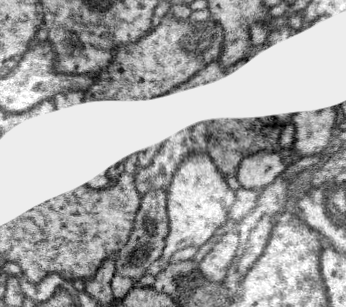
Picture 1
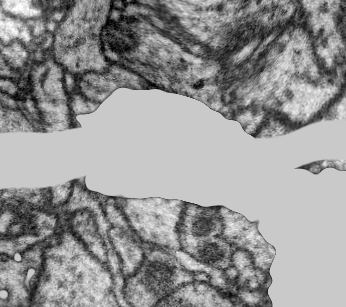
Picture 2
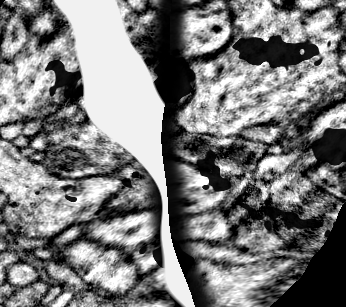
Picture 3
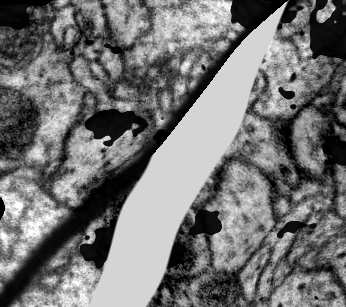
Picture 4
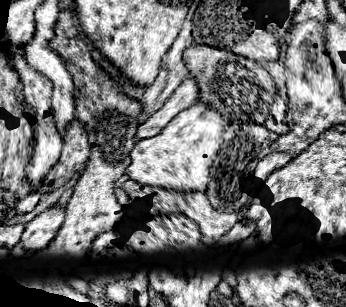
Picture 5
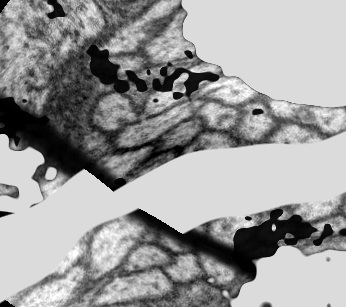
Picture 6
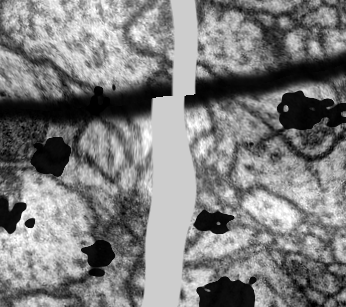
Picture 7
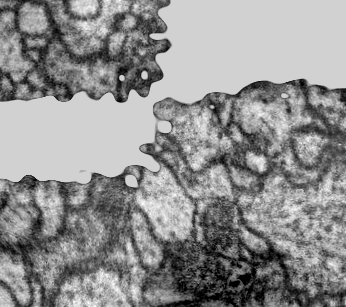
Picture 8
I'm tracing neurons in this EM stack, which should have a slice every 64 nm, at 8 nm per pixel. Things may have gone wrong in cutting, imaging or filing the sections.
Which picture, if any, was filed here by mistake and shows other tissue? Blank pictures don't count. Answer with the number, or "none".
6

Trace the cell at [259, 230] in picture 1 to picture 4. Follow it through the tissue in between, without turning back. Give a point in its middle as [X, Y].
[321, 230]

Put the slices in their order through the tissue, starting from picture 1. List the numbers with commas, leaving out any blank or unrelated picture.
1, 2, 3, 4, 7, 8, 5

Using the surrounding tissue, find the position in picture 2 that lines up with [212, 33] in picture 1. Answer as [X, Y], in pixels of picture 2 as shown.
[109, 31]

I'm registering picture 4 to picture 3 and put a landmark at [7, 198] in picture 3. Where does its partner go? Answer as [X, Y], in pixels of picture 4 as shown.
[298, 53]

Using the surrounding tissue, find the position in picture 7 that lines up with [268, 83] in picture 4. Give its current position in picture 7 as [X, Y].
[317, 154]

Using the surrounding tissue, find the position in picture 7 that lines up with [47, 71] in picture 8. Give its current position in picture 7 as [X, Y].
[334, 230]

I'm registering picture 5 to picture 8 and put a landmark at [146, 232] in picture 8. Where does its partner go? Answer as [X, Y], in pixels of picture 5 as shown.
[163, 123]

